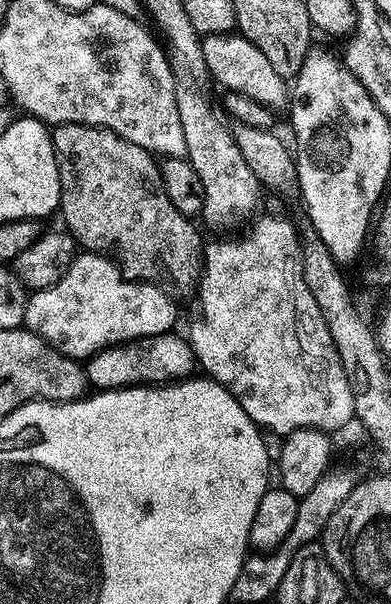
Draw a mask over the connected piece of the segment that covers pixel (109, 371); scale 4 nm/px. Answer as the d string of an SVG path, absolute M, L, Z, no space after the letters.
M178 332L157 334L146 338L134 338L130 342L120 342L97 350L91 358L85 359L87 383L95 391L125 390L132 386L169 384L195 373L196 363L189 341Z

